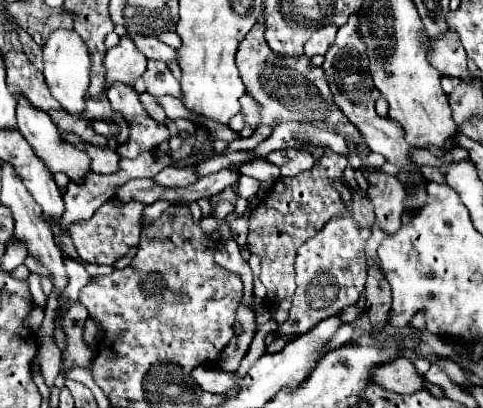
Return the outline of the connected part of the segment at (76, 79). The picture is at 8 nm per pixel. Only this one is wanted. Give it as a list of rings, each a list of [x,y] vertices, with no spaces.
[[[55,29],[43,45],[43,75],[51,95],[69,111],[81,113],[85,109],[85,91],[89,87],[89,51],[85,41],[73,29]]]

